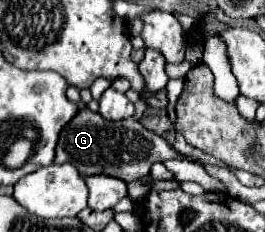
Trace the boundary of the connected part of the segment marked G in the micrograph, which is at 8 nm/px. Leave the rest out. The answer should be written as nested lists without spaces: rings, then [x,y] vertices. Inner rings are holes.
[[[82,108],[74,120],[70,120],[58,140],[56,146],[56,164],[70,162],[78,168],[82,176],[92,174],[106,174],[120,178],[124,182],[144,178],[150,172],[150,166],[154,162],[164,162],[170,158],[184,158],[174,152],[174,148],[154,132],[146,130],[138,120],[126,118],[120,122],[110,122],[102,118],[98,112],[92,112],[90,108]]]

